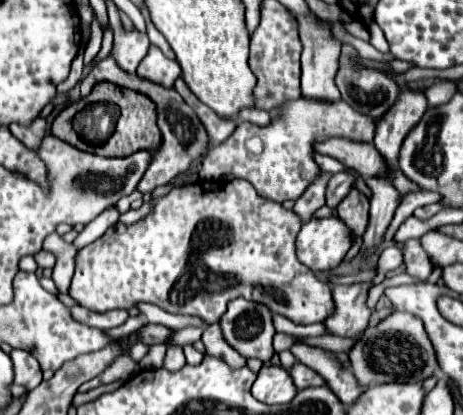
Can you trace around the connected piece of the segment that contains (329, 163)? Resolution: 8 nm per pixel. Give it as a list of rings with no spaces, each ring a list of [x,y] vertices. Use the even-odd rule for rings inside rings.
[[[315,154],[315,158],[317,158],[319,166],[321,166],[325,172],[329,172],[329,174],[337,174],[337,172],[347,170],[347,166],[341,164],[341,162],[335,160],[335,158],[329,158],[329,156],[323,156],[323,154]]]

